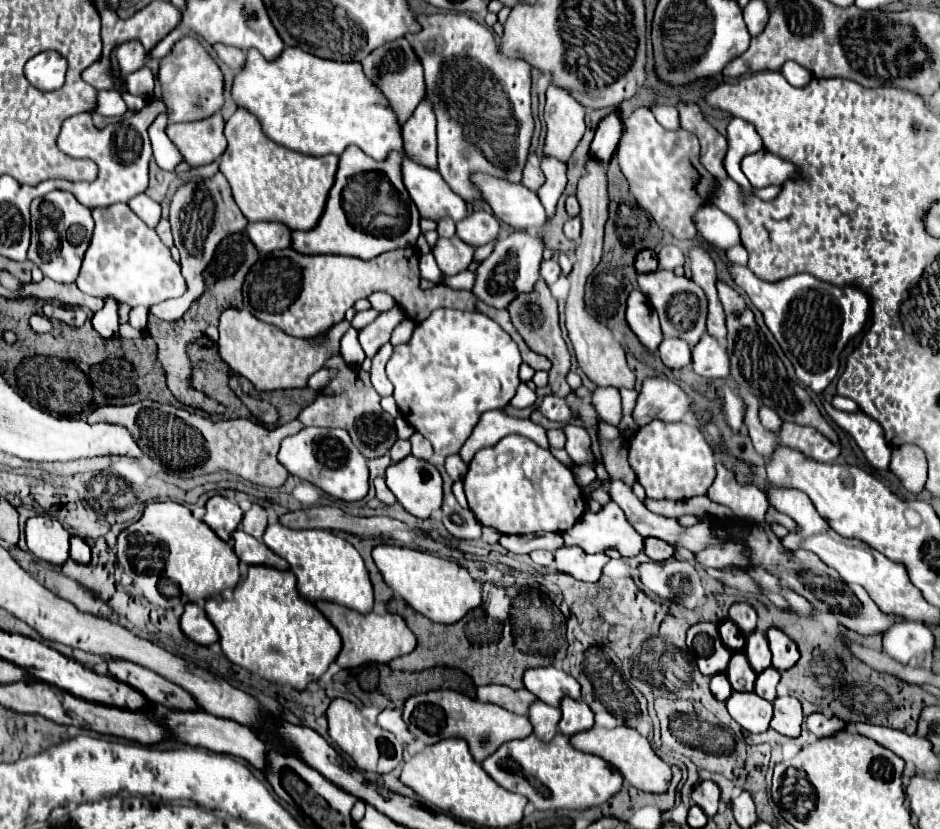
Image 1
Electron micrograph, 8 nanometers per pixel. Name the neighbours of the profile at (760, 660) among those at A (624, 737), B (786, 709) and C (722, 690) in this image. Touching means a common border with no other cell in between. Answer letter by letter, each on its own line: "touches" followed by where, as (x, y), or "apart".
A: apart
B: apart
C: apart

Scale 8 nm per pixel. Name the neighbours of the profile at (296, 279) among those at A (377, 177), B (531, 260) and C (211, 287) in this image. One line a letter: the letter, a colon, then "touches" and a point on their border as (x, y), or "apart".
A: touches (348, 255)
B: touches (485, 302)
C: touches (244, 279)

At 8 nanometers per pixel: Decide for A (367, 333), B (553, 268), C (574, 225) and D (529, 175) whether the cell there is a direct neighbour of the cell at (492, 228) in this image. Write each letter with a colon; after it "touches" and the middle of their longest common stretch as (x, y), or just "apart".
A: apart
B: apart
C: apart
D: apart

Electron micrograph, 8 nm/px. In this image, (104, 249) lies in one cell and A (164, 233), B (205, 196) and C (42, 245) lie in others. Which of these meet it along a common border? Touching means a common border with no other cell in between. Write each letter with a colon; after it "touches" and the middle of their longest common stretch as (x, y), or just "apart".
A: touches (160, 238)
B: touches (174, 297)
C: touches (88, 246)

